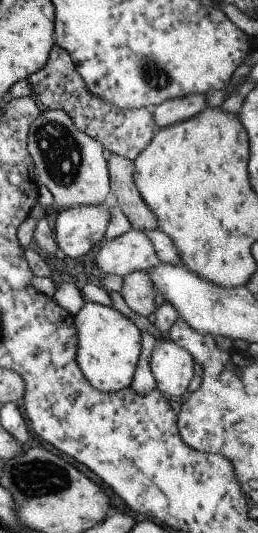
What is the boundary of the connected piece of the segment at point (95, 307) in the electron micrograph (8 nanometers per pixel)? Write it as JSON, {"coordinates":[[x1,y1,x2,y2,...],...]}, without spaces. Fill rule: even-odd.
{"coordinates":[[92,302,83,303,83,308,73,315,73,322,77,330,77,364,89,384,99,392,119,392,123,388,130,388,141,354,141,331,135,323,113,306]]}

